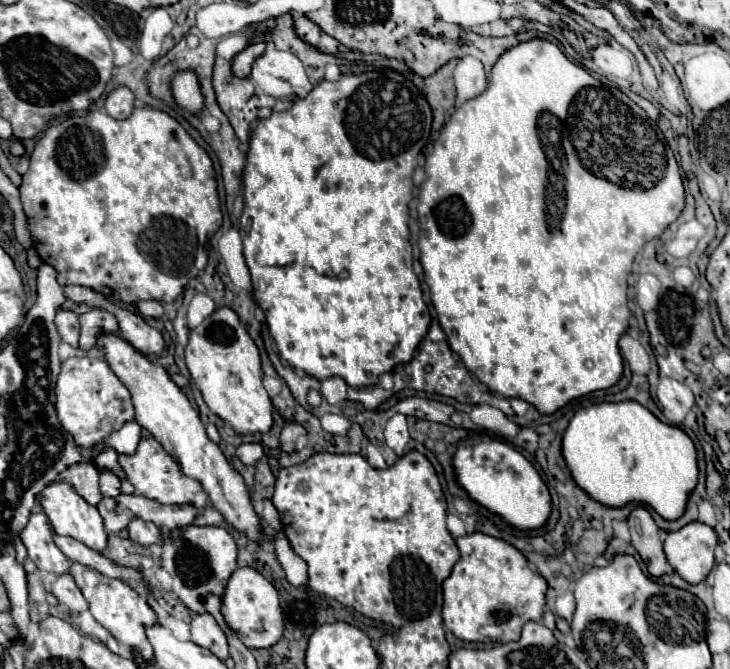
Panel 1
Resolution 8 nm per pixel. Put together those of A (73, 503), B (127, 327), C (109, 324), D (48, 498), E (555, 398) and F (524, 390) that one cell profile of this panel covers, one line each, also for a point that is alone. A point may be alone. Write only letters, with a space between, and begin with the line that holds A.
A D
B
C
E F

